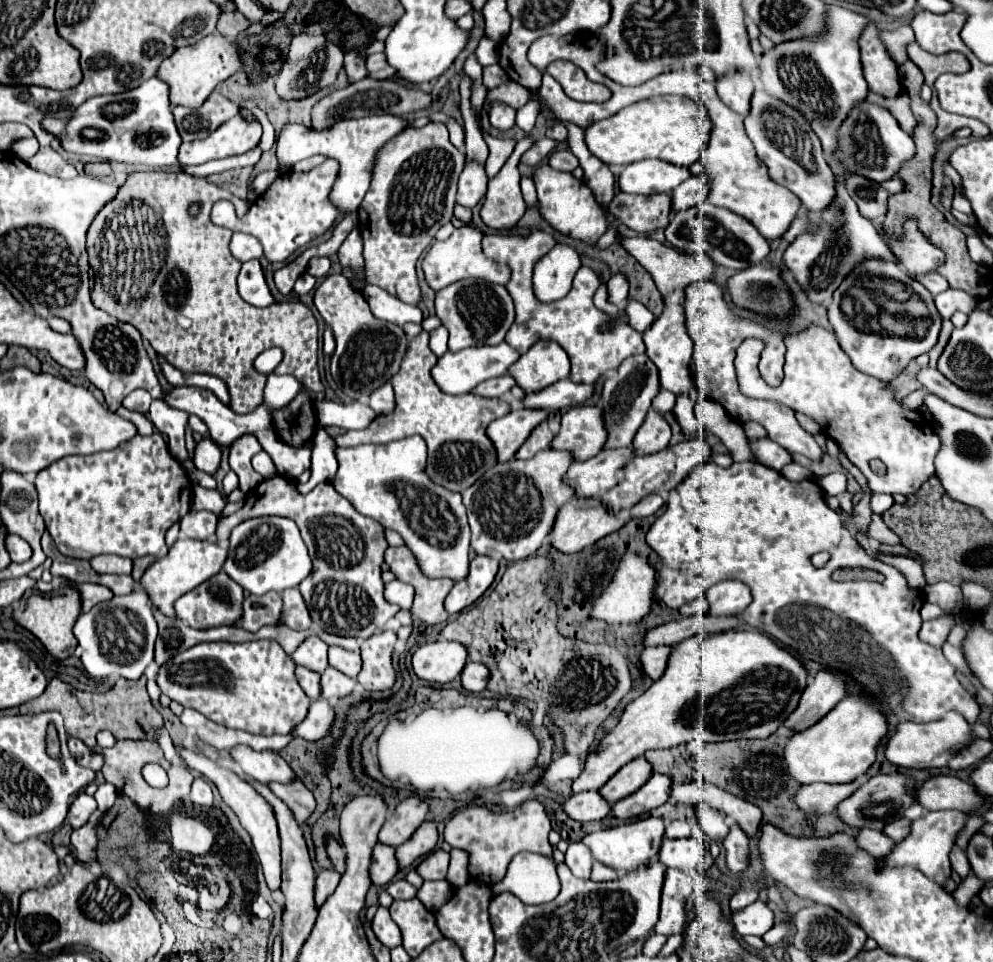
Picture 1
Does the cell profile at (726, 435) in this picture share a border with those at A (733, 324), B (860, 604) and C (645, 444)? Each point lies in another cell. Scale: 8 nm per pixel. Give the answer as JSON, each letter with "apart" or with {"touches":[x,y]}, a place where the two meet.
{"A":{"touches":[727,412]},"B":{"touches":[746,461]},"C":"apart"}

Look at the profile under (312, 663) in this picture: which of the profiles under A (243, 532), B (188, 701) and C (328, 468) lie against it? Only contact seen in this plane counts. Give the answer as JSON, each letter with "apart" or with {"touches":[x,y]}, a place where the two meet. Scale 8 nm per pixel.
{"A":"apart","B":{"touches":[293,660]},"C":"apart"}

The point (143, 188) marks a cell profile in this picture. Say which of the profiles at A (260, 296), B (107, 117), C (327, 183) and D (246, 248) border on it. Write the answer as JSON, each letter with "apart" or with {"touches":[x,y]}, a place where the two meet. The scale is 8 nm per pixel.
{"A":{"touches":[241,295]},"B":{"touches":[191,174]},"C":{"touches":[234,211]},"D":{"touches":[231,251]}}

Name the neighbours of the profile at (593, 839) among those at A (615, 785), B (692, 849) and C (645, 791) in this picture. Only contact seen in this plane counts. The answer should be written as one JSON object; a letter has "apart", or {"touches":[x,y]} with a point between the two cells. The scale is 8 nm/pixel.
{"A":"apart","B":{"touches":[660,847]},"C":{"touches":[634,818]}}

